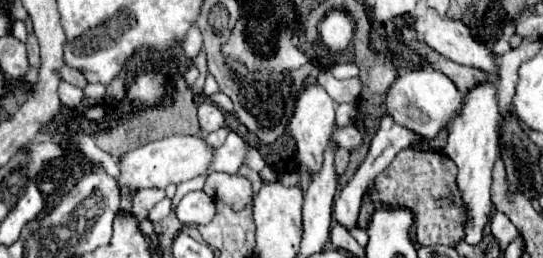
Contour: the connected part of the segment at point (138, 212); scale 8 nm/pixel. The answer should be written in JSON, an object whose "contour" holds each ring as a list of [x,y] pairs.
{"contour":[[[153,188],[153,190],[139,190],[137,194],[135,194],[135,198],[133,198],[133,214],[135,214],[135,218],[139,218],[139,220],[145,220],[147,218],[147,212],[149,212],[149,208],[153,206],[153,204],[157,204],[157,202],[161,202],[163,198],[167,198],[167,194],[165,194],[165,190],[163,188]]]}

